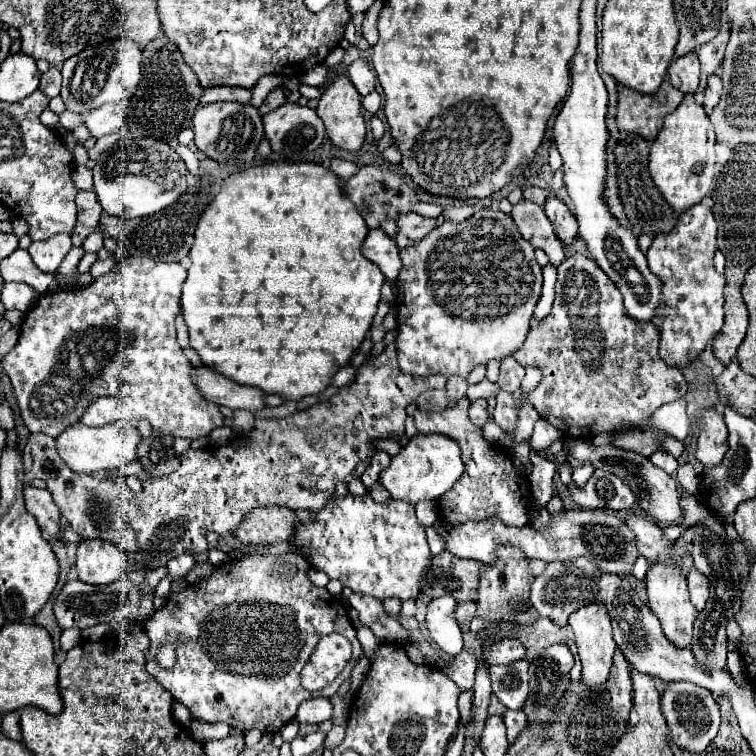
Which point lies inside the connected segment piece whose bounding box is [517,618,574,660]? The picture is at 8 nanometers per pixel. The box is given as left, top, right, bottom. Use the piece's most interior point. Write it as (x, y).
(537, 637)

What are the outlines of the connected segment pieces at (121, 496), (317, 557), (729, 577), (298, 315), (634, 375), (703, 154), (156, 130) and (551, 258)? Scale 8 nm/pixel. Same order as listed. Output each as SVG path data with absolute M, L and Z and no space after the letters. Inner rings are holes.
M30 434L24 450L24 482L34 478L42 478L48 484L48 490L60 510L60 514L70 522L72 530L80 538L100 538L116 544L124 552L134 554L134 566L139 572L143 571L138 559L139 547L134 530L128 520L128 502L134 494L126 484L126 476L120 470L100 470L92 474L74 474L66 464L62 464L62 458L58 452L54 452L54 438L46 434Z
M346 494L344 498L328 500L326 508L322 512L316 512L316 522L298 526L290 544L316 570L322 570L330 578L340 580L342 586L348 586L354 592L368 594L378 600L396 596L404 602L404 600L416 598L420 594L420 580L424 572L428 570L430 558L432 558L428 542L426 542L424 526L416 520L414 506L402 500L388 500L386 504L376 504L370 494L364 494L364 496Z
M714 518L714 526L708 524L708 528L702 528L700 524L692 526L694 530L702 530L704 538L696 536L692 542L690 556L694 560L694 568L708 576L710 580L710 598L706 608L698 614L694 624L694 640L692 640L692 654L698 660L698 664L704 670L726 670L726 652L728 652L728 640L726 640L726 622L732 618L740 608L740 578L736 572L736 560L732 552L732 540L726 536L724 526L720 520Z
M270 162L270 164L262 164L262 166L248 168L228 176L222 182L222 190L216 194L210 208L206 208L206 212L202 214L202 220L198 222L198 228L196 228L194 244L190 248L192 266L188 268L188 278L182 286L182 300L180 300L184 310L184 320L190 332L190 346L198 352L202 362L214 372L238 384L260 388L266 394L278 394L284 400L298 402L304 396L314 396L324 392L324 388L332 384L332 376L340 368L348 366L352 354L360 348L376 316L376 304L380 300L380 288L384 284L384 276L380 268L374 266L370 260L366 260L360 252L366 232L368 232L366 222L362 220L362 216L358 216L358 212L354 212L354 204L350 204L350 200L346 198L340 186L340 178L332 170L320 164Z
M568 256L566 264L558 268L556 300L550 318L538 330L530 330L526 342L514 352L520 364L538 364L542 368L542 382L528 392L528 400L538 414L552 426L572 436L592 438L600 432L614 432L620 426L642 426L650 414L666 402L674 402L686 394L686 380L678 368L670 368L658 356L658 328L652 322L638 322L626 314L622 294L616 284L602 272L602 268L582 256Z
M686 94L684 100L680 102L680 106L666 116L662 132L658 134L658 138L650 146L650 174L652 174L652 180L654 180L654 184L658 184L658 190L662 192L662 196L668 200L668 204L676 212L688 210L692 204L698 204L710 192L712 182L714 182L714 164L716 164L714 144L716 144L716 136L714 136L714 128L710 124L710 118L708 118L706 110L702 108L702 104L696 102L694 94Z
M164 34L154 38L144 48L142 60L142 84L126 108L128 126L134 138L154 138L162 142L172 142L178 134L192 126L194 110L202 96L202 86L194 76L194 70L184 62L178 46Z
M522 200L512 208L510 216L512 216L518 232L522 234L522 238L528 240L534 248L544 250L548 256L548 262L552 266L558 268L566 260L564 246L556 238L550 220L546 218L544 210L538 204L534 204L530 200Z

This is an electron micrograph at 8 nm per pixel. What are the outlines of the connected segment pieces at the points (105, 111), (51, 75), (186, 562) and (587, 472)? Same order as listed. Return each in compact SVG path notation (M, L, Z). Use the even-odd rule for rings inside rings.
M104 104L86 114L84 126L92 132L94 138L102 138L106 134L116 132L124 124L124 108L122 104Z
M52 66L48 72L42 74L42 80L40 80L40 90L48 96L48 98L54 98L60 94L60 82L62 82L62 76L60 76L60 68Z
M182 554L182 556L176 556L174 560L168 562L168 572L170 576L174 578L184 578L192 568L194 568L194 558L190 554Z
M584 465L582 467L575 468L573 471L573 481L578 487L584 486L588 481L588 478L592 476L595 468L592 465Z

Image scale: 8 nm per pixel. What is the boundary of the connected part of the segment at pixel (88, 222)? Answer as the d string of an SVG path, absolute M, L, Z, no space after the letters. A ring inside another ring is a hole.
M80 190L76 196L76 206L78 206L78 222L72 232L72 244L82 246L84 238L98 230L102 206L98 204L96 192L92 190Z

